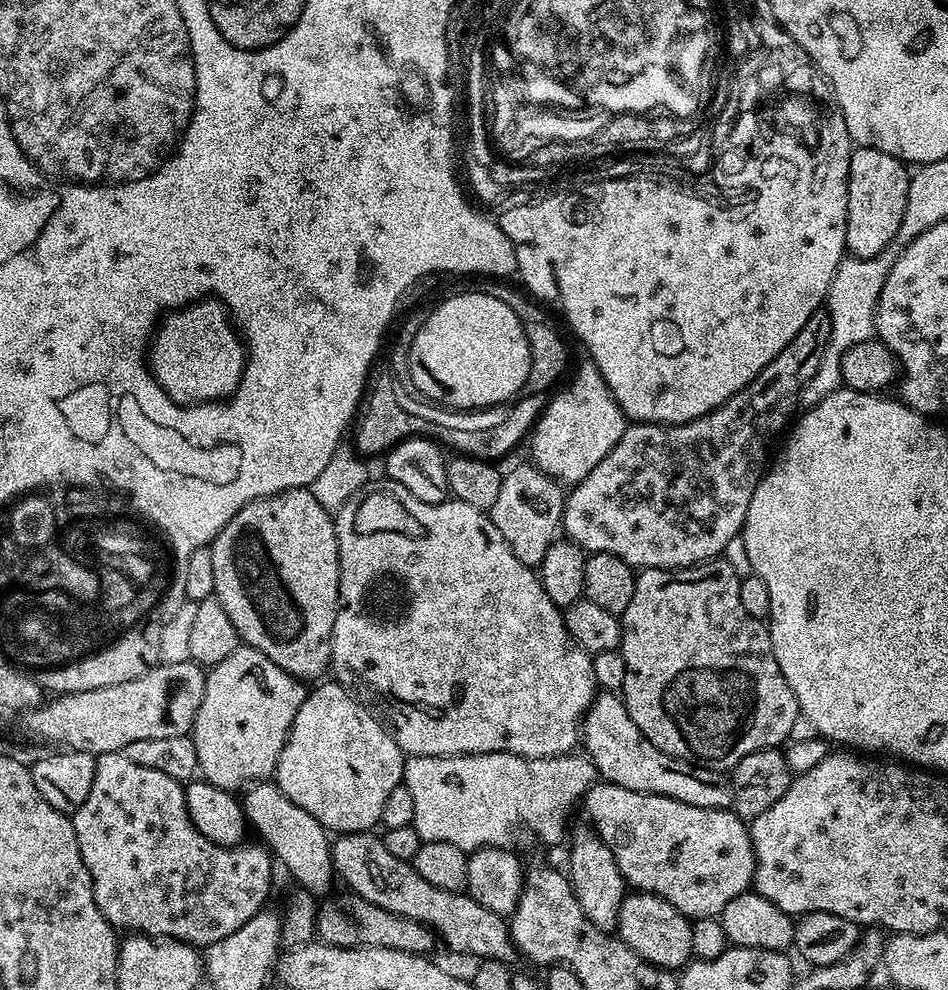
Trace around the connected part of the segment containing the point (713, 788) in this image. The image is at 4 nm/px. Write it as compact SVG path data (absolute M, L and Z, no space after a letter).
M616 694L599 695L586 714L583 744L588 746L588 756L600 771L601 781L617 784L626 790L638 790L674 798L699 808L726 808L732 806L732 781L723 771L701 768L673 756L667 756L654 742L650 742L634 726L623 699Z

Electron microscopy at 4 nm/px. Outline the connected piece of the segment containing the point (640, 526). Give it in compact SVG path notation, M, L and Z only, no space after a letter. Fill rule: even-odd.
M798 330L782 354L775 356L745 388L738 390L738 394L731 396L721 408L685 424L629 423L622 438L618 438L606 458L602 458L602 462L598 462L578 481L573 492L567 493L562 517L563 535L585 553L614 554L636 570L690 568L694 564L703 564L705 560L717 559L725 546L741 535L750 498L761 477L754 464L760 460L762 452L756 450L754 458L752 448L756 448L754 444L762 443L762 438L771 441L780 431L785 431L789 423L788 411L797 407L800 392L816 373L822 355L821 348L822 340L812 340L812 344L804 348L804 332ZM676 510L694 514L684 516ZM688 518L694 520L694 526L682 524ZM660 530L662 534L678 530L678 550L660 550Z

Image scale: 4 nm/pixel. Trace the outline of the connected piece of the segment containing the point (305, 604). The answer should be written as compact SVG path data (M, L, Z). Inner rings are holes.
M291 488L273 496L264 496L260 500L250 502L246 507L240 508L234 518L216 536L210 545L214 558L214 595L218 602L222 602L222 610L234 622L234 630L238 630L241 641L247 647L258 650L270 658L278 666L291 673L292 676L309 678L316 676L320 671L329 667L332 658L332 635L334 634L334 618L340 609L340 559L338 558L338 538L336 537L336 521L333 513L327 512L314 498L314 494L307 488Z

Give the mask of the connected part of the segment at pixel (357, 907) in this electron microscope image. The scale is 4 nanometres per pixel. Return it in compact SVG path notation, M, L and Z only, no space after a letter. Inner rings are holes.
M344 890L341 896L332 896L329 900L321 899L316 909L315 939L321 944L334 948L397 948L403 952L428 954L433 951L432 929L424 927L416 920L405 916L396 916L390 910L382 910L382 906L374 906L366 902L366 898Z

